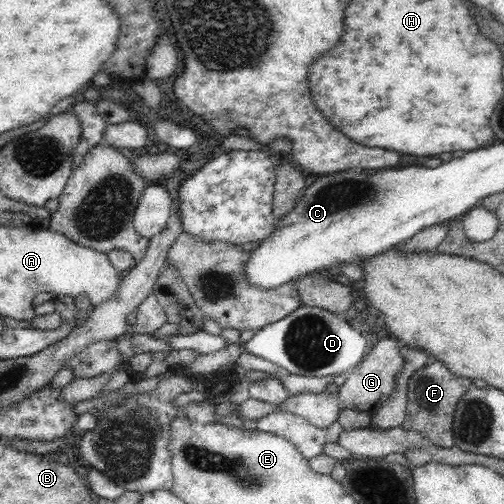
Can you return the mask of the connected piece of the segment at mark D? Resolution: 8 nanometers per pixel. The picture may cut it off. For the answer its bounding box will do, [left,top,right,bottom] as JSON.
[244,305,368,376]

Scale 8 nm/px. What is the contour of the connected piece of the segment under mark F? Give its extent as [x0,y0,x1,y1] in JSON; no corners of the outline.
[401,360,472,448]

